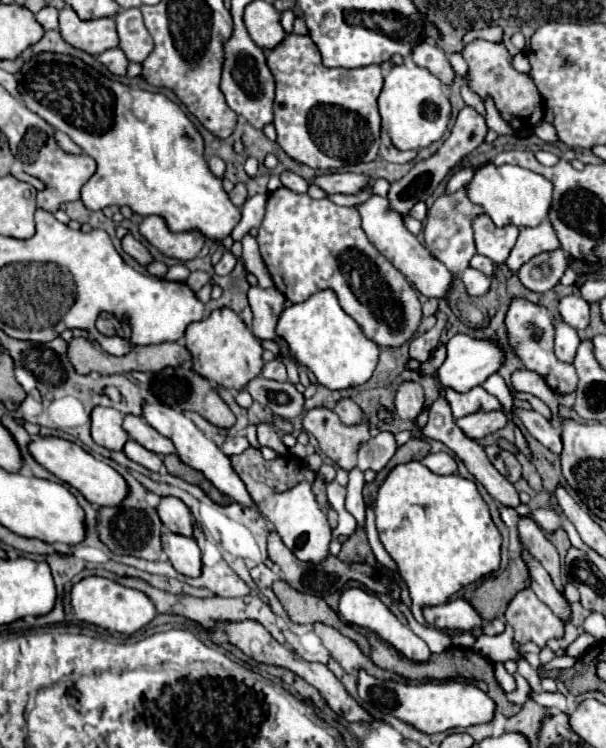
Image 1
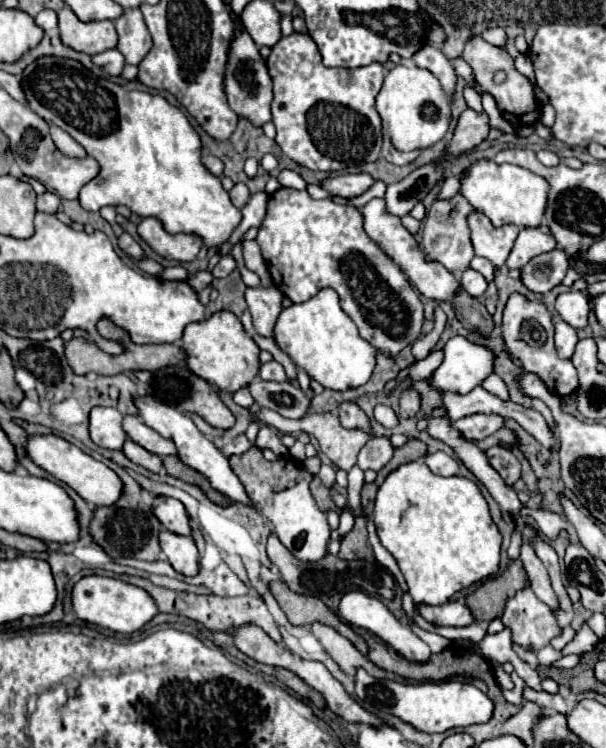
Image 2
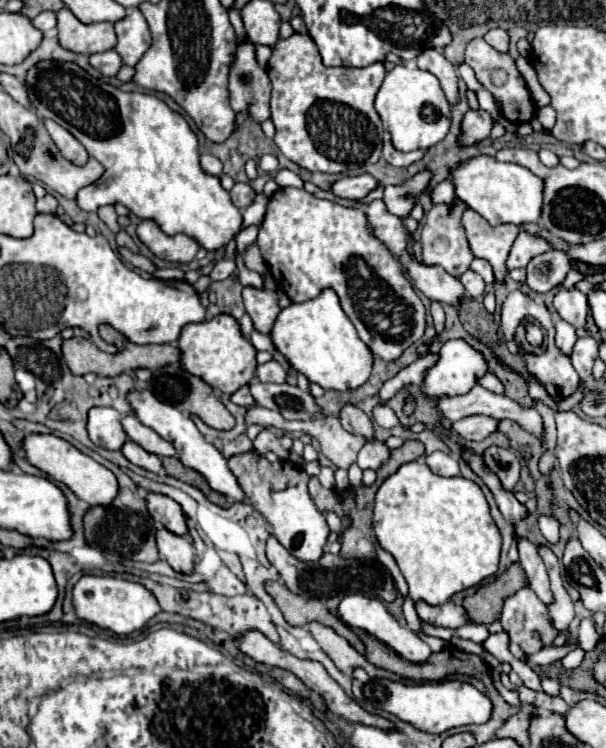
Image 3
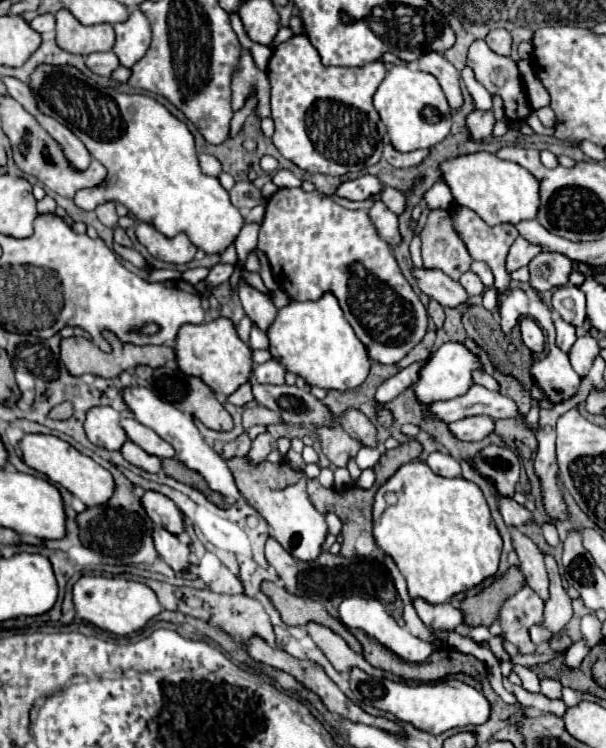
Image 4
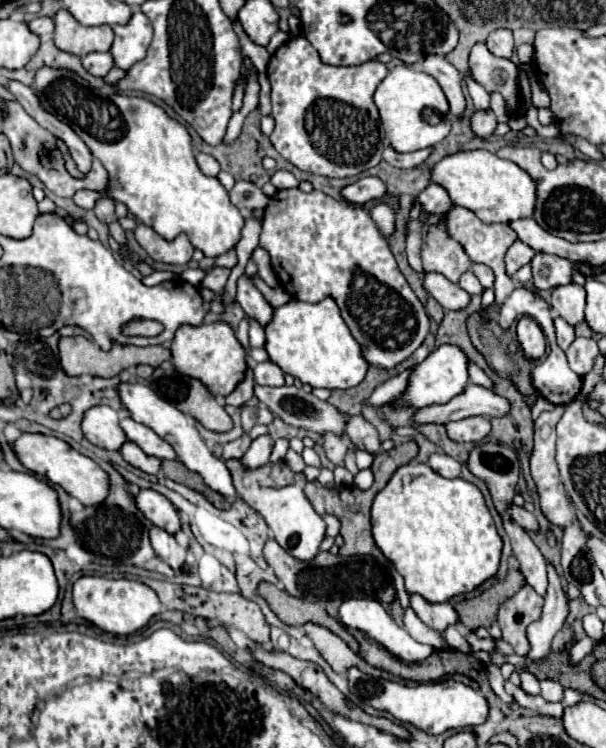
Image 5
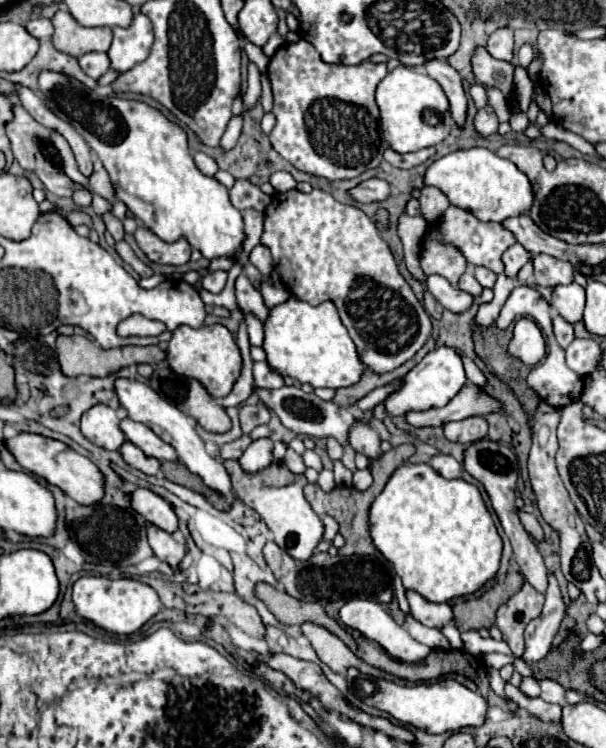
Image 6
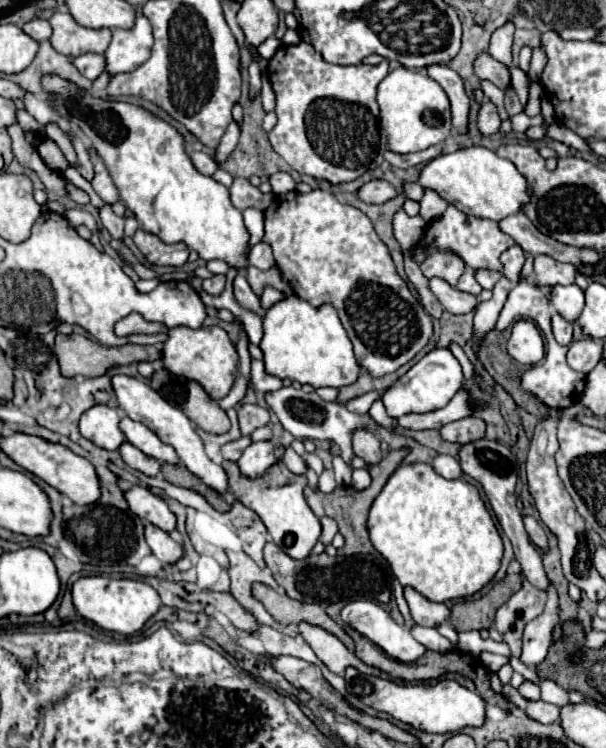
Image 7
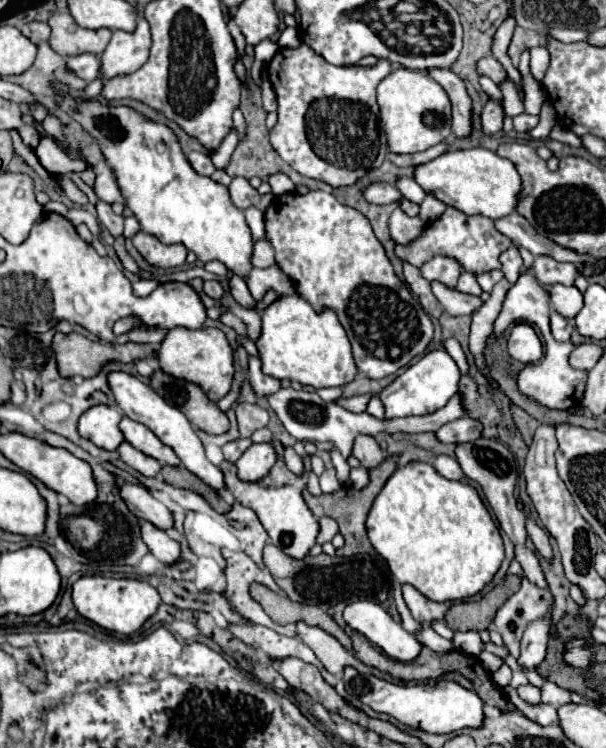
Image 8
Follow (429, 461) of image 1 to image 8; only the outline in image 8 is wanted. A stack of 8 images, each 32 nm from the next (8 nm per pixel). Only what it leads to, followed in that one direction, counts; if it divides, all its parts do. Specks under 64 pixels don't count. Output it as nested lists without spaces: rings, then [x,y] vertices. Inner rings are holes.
[[[436,456],[432,466],[436,468],[438,474],[442,474],[448,480],[462,480],[464,478],[464,472],[462,472],[460,464],[450,456]]]

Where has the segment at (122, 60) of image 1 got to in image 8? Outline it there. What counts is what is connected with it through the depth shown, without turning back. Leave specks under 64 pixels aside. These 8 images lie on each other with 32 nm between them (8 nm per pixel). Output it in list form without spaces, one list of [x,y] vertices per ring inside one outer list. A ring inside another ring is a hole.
[[[96,54],[72,56],[72,58],[66,58],[66,64],[70,70],[74,70],[80,78],[84,78],[88,82],[96,80],[100,76],[100,68],[102,68],[100,56],[96,56]]]

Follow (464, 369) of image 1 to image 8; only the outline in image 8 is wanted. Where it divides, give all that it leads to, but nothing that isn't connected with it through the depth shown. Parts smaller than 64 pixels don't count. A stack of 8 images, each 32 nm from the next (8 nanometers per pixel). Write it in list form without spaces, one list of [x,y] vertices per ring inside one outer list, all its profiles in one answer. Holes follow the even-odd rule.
[[[432,350],[422,356],[414,366],[410,366],[402,376],[398,376],[390,386],[380,392],[380,400],[386,408],[386,418],[410,416],[410,414],[428,414],[446,406],[446,402],[458,392],[460,368],[454,358],[444,350]]]

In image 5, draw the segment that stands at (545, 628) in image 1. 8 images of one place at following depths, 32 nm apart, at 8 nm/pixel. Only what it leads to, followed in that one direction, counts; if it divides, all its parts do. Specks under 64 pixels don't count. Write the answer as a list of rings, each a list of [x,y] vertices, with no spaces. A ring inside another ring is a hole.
[[[522,586],[512,598],[508,598],[498,610],[498,624],[502,628],[502,638],[510,642],[516,654],[526,656],[530,652],[530,642],[526,638],[526,628],[540,620],[544,598],[532,588]]]

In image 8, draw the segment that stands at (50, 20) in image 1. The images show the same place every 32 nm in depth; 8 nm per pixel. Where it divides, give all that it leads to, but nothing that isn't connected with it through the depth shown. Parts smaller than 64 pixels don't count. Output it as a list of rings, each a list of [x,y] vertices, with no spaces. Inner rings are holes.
[[[30,22],[30,24],[24,24],[22,28],[22,34],[28,36],[32,42],[40,44],[40,42],[46,42],[50,38],[50,26],[46,22]]]

